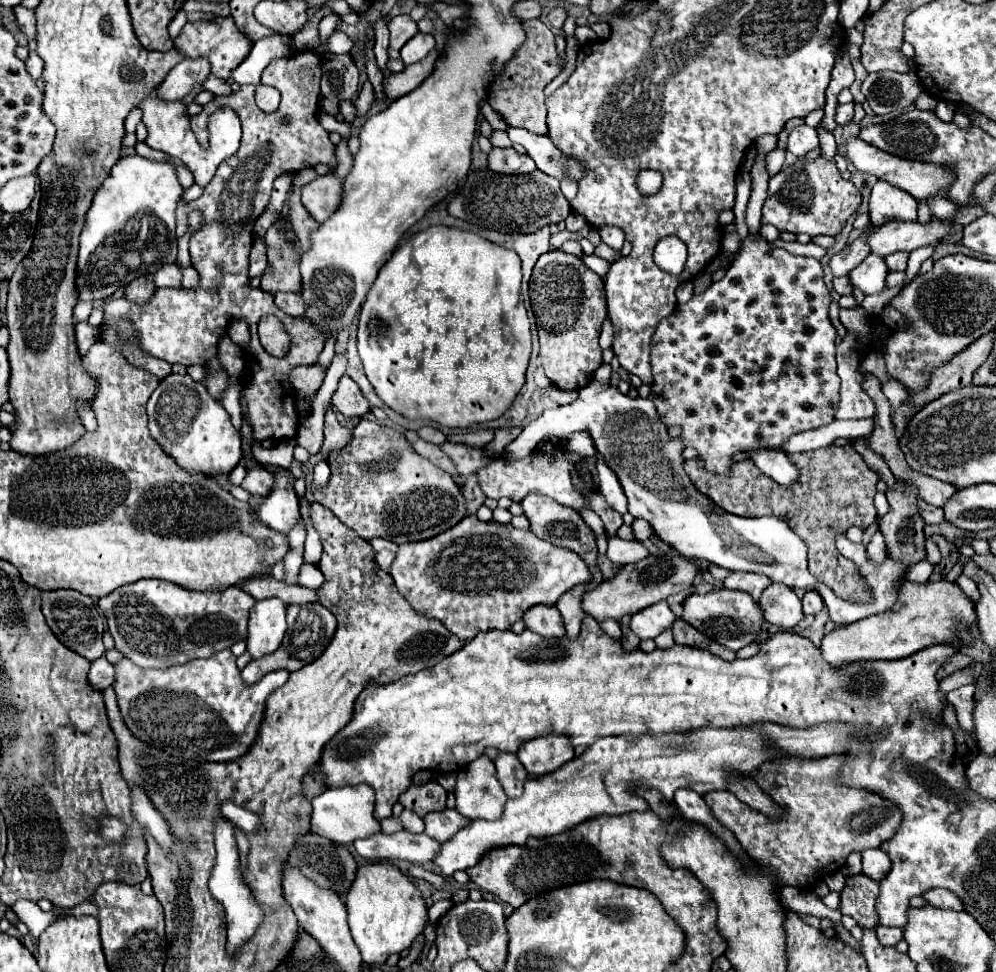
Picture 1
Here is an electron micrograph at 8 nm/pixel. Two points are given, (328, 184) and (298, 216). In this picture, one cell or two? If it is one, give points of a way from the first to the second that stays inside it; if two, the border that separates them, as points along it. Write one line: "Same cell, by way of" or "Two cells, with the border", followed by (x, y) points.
Two cells, with the border (301, 189), (302, 205), (304, 205), (304, 207), (308, 210), (308, 213), (310, 213), (310, 215), (319, 224)

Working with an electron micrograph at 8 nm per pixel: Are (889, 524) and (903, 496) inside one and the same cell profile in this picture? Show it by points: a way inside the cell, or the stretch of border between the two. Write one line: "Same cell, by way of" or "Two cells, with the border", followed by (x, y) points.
Same cell, by way of (899, 511)

